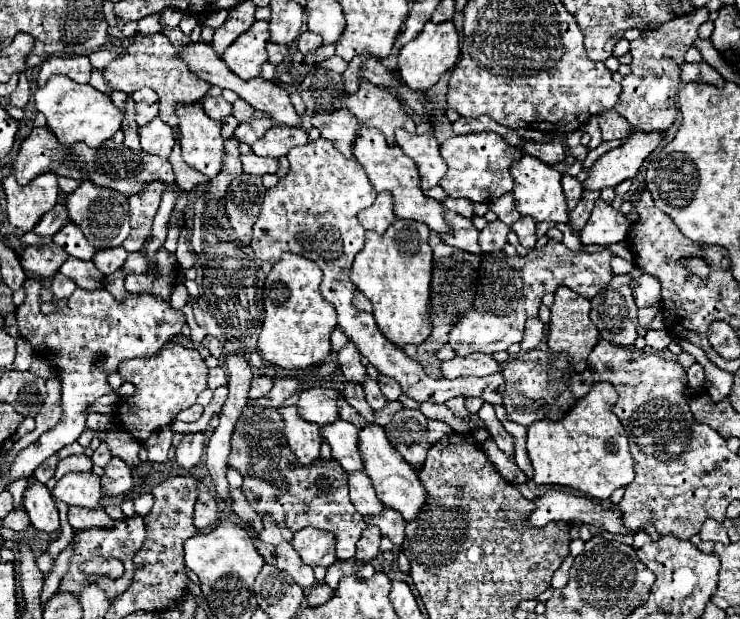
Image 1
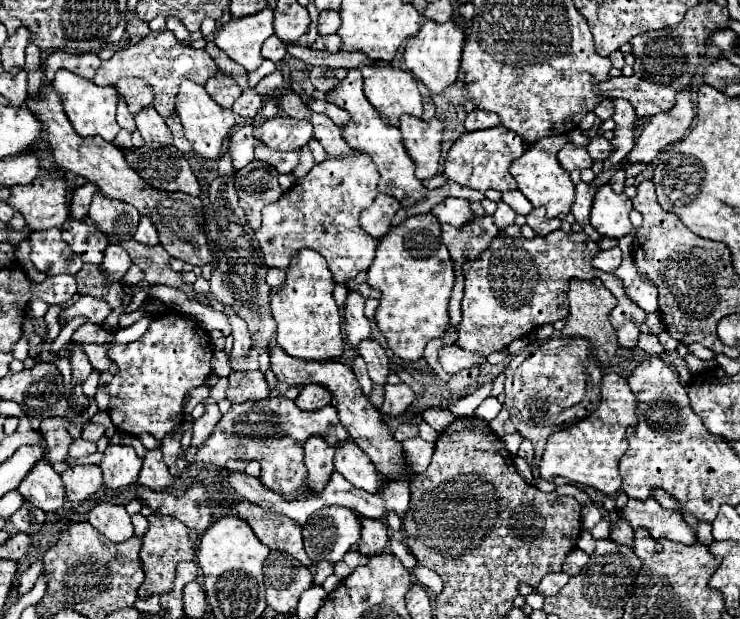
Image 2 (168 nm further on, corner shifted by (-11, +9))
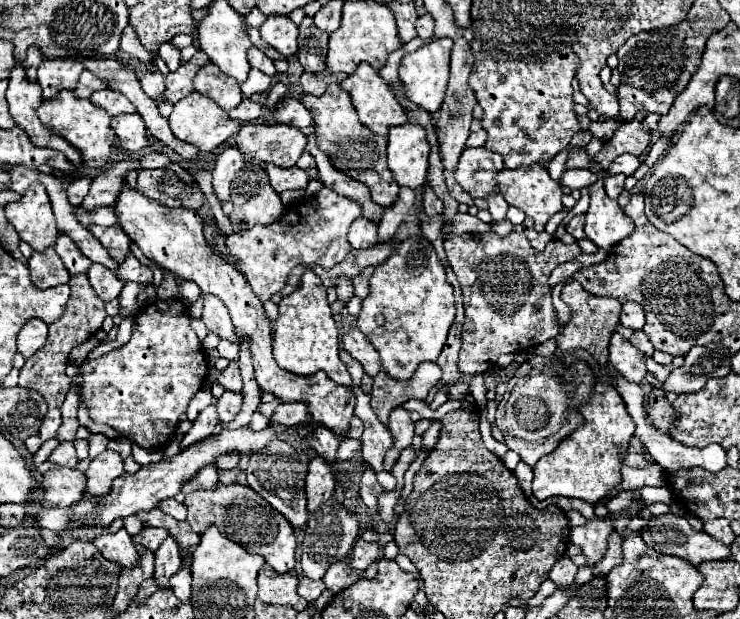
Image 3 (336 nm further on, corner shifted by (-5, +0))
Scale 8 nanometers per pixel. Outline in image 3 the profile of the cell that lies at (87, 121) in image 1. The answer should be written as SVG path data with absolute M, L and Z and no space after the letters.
M62 91L54 101L44 101L38 111L38 119L52 133L60 135L74 149L80 151L82 163L86 167L102 169L110 161L110 147L114 145L114 131L110 129L110 115L90 103L90 99L76 99L72 91Z

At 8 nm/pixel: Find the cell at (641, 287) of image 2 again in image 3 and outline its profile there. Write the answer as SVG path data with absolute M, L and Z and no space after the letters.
M626 301L622 305L620 323L624 327L630 327L630 329L642 329L644 327L644 311L642 311L642 307L634 305L634 301Z

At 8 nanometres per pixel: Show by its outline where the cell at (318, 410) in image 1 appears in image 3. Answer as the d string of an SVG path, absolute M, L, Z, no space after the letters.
M280 403L274 411L274 415L270 417L270 425L294 427L306 419L308 419L306 405L302 405L302 403Z

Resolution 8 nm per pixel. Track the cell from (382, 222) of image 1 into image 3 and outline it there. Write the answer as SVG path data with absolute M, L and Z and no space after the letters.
M358 217L350 231L348 231L348 243L352 249L370 249L378 243L378 225L372 221L366 221L364 217Z

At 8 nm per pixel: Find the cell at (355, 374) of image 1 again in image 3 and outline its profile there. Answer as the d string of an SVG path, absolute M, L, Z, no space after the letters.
M338 277L336 279L336 291L338 291L338 299L340 301L350 301L352 295L354 295L352 281L348 277Z

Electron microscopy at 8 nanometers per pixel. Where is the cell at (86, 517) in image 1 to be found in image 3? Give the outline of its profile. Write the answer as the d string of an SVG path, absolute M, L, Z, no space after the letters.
M120 529L114 535L104 533L98 539L94 539L94 545L104 559L118 563L122 569L132 569L134 565L140 563L140 555L132 543L132 537L126 533L126 529Z

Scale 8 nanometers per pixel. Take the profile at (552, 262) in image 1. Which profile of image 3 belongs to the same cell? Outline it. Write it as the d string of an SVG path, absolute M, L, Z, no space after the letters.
M488 231L446 235L444 249L460 283L466 309L462 349L458 357L460 373L488 373L500 355L530 351L534 345L558 335L560 327L552 307L548 273L582 253L576 243L564 245L558 239L552 239L550 245L538 253L524 233L512 231L510 235L500 237Z

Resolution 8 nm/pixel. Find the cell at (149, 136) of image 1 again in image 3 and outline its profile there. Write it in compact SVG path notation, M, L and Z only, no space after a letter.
M138 113L116 115L110 119L110 127L118 137L118 145L126 151L140 151L148 147L148 131Z

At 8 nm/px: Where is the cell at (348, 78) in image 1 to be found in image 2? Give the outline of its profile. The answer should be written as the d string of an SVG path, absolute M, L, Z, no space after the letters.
M358 68L348 70L348 76L344 78L344 82L340 82L336 86L336 90L332 90L328 94L328 100L350 112L352 120L350 120L348 128L344 128L342 136L352 148L356 148L360 152L368 152L372 156L372 160L376 162L378 172L380 172L378 190L382 194L394 196L402 204L402 208L412 208L418 202L422 202L426 198L428 190L422 186L422 180L418 180L414 174L416 162L412 162L410 154L404 148L400 128L388 124L388 120L384 120L384 116L378 114L378 110L366 100L364 92L362 92L362 72Z

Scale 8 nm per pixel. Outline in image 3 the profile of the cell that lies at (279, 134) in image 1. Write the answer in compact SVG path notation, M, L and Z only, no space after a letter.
M246 123L236 135L236 147L258 161L274 163L276 167L294 167L306 147L306 135L292 125L266 125L266 123Z

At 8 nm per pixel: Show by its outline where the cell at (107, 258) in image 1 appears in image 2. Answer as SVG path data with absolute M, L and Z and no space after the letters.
M108 244L102 266L108 272L108 278L112 282L120 282L124 278L124 274L128 272L128 268L132 266L132 260L120 244Z

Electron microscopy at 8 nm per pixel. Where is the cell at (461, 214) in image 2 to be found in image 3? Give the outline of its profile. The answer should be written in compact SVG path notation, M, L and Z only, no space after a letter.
M426 185L424 193L422 193L422 203L424 203L426 215L440 215L442 213L442 201L434 195L430 185Z

